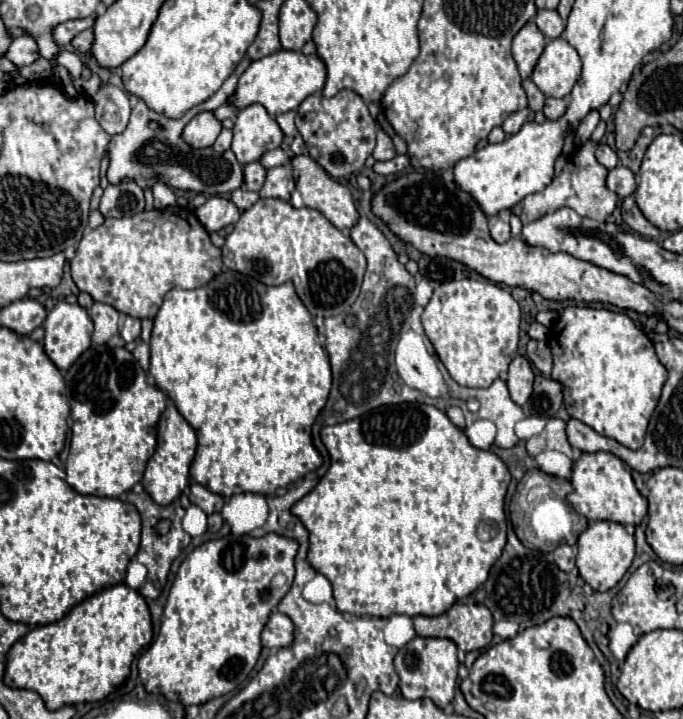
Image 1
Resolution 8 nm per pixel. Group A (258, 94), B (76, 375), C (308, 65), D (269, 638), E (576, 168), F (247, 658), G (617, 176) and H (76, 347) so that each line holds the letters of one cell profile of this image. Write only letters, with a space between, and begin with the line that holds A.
A C
B
D
E
F
G
H

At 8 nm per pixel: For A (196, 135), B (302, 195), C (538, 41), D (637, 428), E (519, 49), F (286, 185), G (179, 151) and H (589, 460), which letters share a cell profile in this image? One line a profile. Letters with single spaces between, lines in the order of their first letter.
A
B
C E
D
F
G
H

